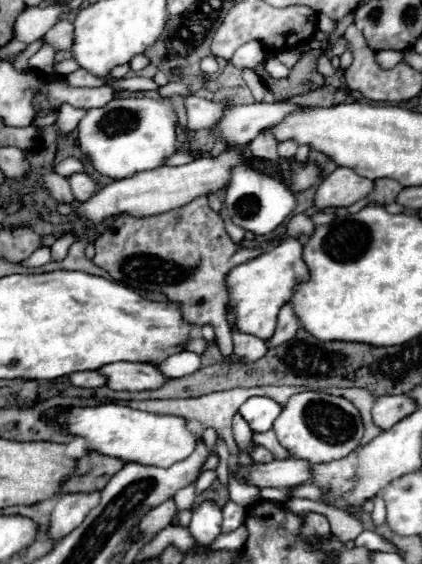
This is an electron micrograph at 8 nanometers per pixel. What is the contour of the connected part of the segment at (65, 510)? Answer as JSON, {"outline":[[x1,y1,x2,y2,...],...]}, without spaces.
{"outline":[[99,492,93,494,65,494,57,500,55,510,49,516,47,536,57,542,63,536,71,534,89,514,91,508,99,504]]}

